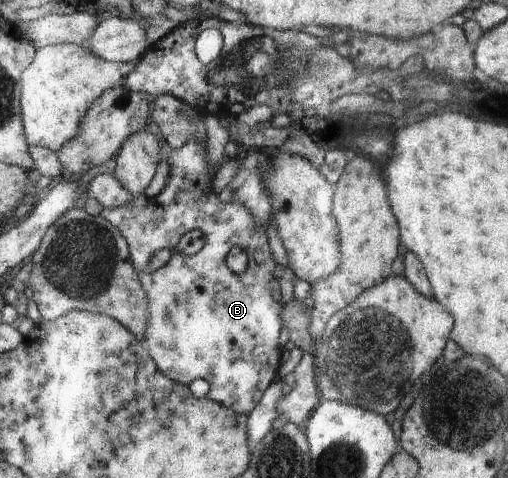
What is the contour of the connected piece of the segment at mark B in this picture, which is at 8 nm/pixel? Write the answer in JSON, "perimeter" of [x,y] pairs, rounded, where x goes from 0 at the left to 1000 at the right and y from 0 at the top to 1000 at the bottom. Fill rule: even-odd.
{"perimeter":[[[404,289],[402,295],[394,295],[394,291],[374,291],[362,308],[354,308],[354,312],[339,312],[327,295],[319,295],[315,303],[319,310],[319,316],[315,316],[315,320],[319,320],[317,333],[329,337],[331,366],[315,404],[299,414],[291,414],[291,427],[285,431],[276,433],[264,423],[254,423],[248,425],[248,429],[224,433],[224,437],[203,437],[197,448],[246,496],[254,517],[254,531],[264,567],[272,571],[276,592],[280,592],[280,600],[287,605],[287,609],[283,609],[283,613],[291,617],[291,626],[287,626],[287,630],[295,630],[295,634],[291,634],[291,684],[287,684],[287,692],[283,692],[281,711],[289,720],[293,741],[299,745],[307,768],[315,776],[315,787],[327,787],[331,793],[343,795],[346,801],[368,808],[378,801],[382,793],[402,793],[402,797],[409,797],[413,803],[407,828],[417,835],[417,839],[429,841],[453,856],[461,856],[465,864],[490,866],[496,856],[508,847],[520,818],[524,818],[524,814],[531,810],[531,803],[547,789],[545,778],[549,776],[549,766],[561,747],[561,738],[549,720],[547,705],[551,701],[551,690],[561,680],[555,659],[559,659],[563,644],[559,636],[541,630],[535,623],[535,617],[531,617],[531,609],[537,598],[535,592],[539,588],[535,573],[539,571],[539,563],[547,550],[531,523],[522,479],[504,467],[504,454],[500,454],[500,450],[496,450],[496,446],[492,446],[480,429],[461,425],[461,421],[435,425],[433,418],[429,418],[429,404],[423,400],[421,379],[425,362],[433,358],[433,351],[421,351],[419,341],[407,331],[407,303],[407,289]],[[386,479],[402,492],[402,515],[398,521],[376,536],[344,525],[344,515],[350,504],[354,504],[354,498],[362,492],[362,487],[368,483],[386,483]],[[457,517],[478,519],[484,533],[488,533],[488,559],[484,559],[484,567],[480,567],[480,571],[457,571],[453,561],[445,554],[445,533],[453,529],[453,521],[457,521]],[[319,521],[335,521],[343,525],[343,533],[329,550],[311,561],[311,567],[303,567],[303,571],[283,571],[287,552],[297,542],[297,536]],[[504,525],[516,525],[522,533],[522,542],[516,550],[508,550],[508,546],[500,542]]]}

